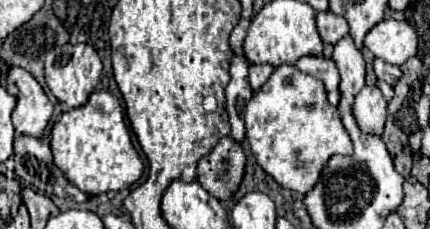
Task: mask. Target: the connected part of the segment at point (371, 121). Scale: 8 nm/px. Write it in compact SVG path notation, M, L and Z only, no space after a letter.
M365 86L355 96L355 104L353 104L353 114L359 128L369 134L383 134L385 108L387 102L383 100L381 90L377 86Z

